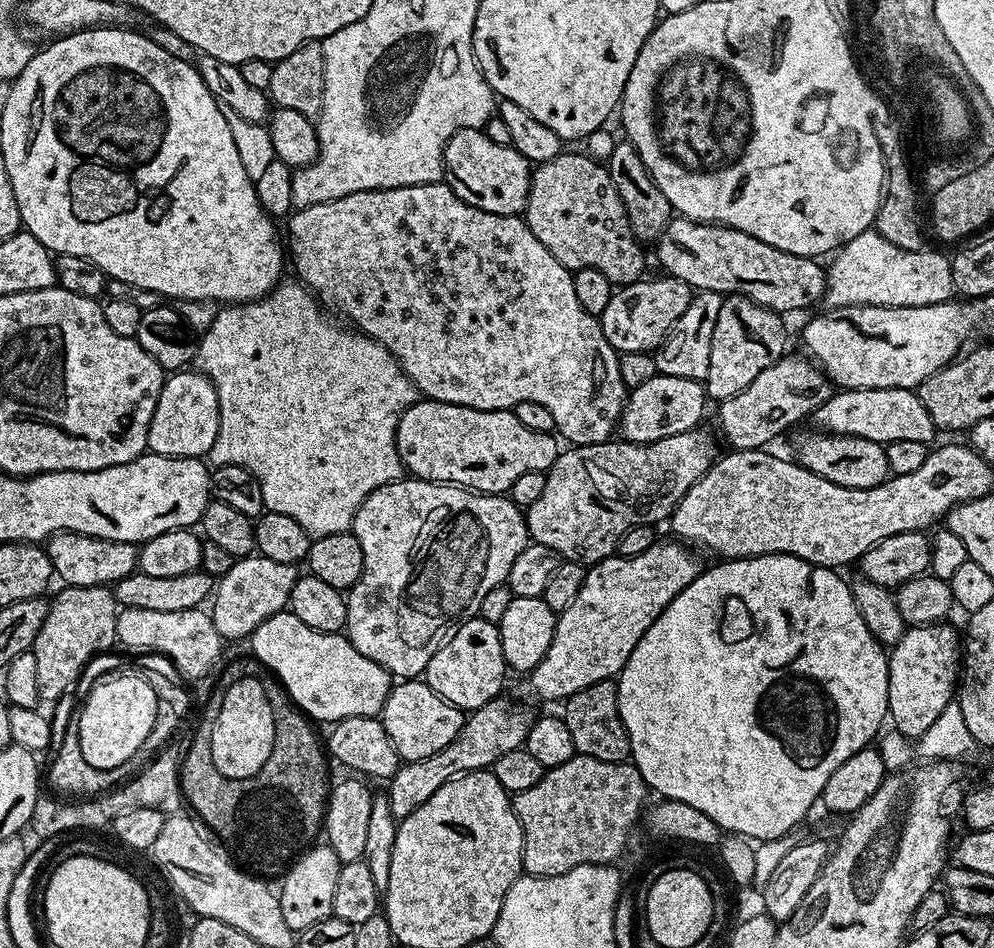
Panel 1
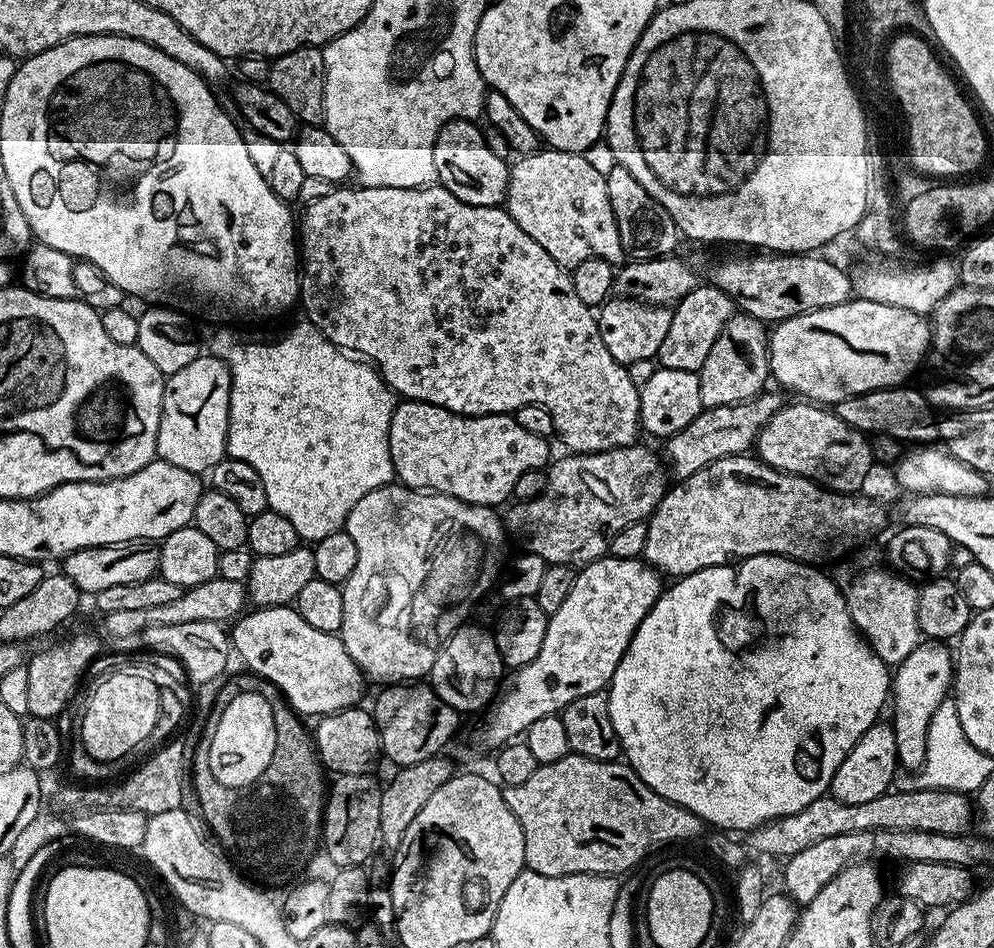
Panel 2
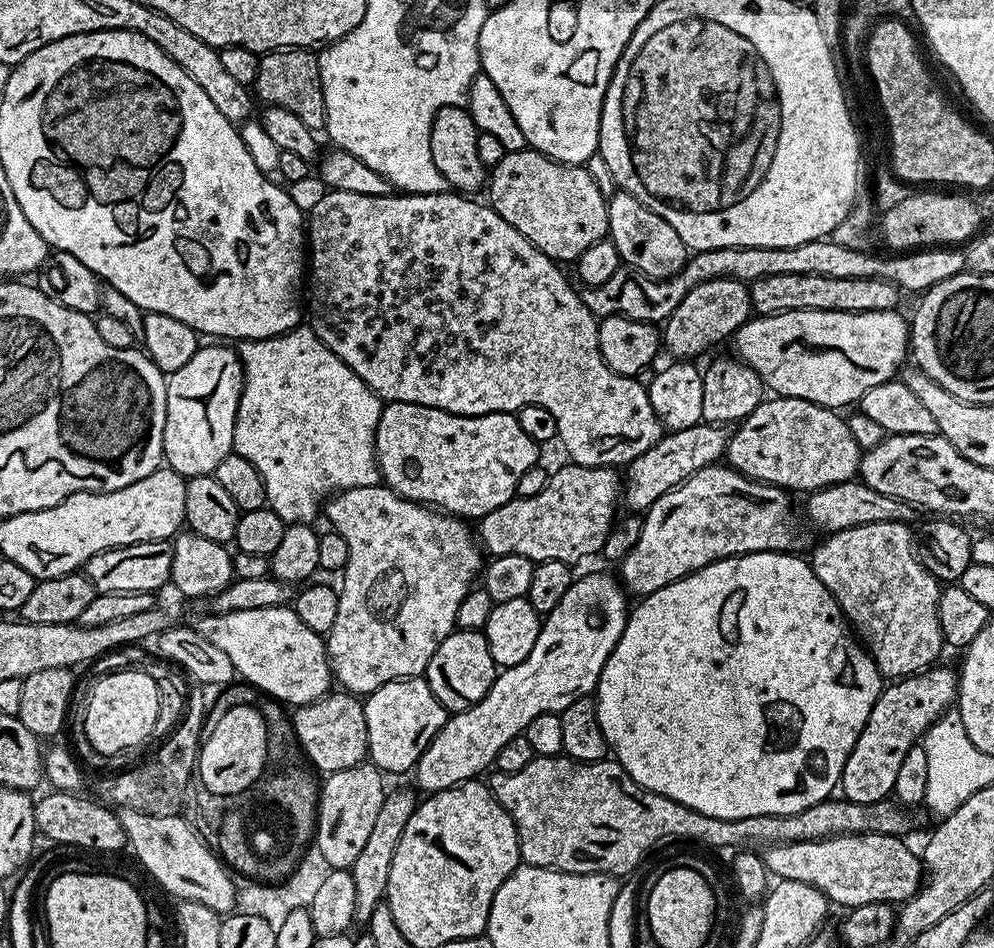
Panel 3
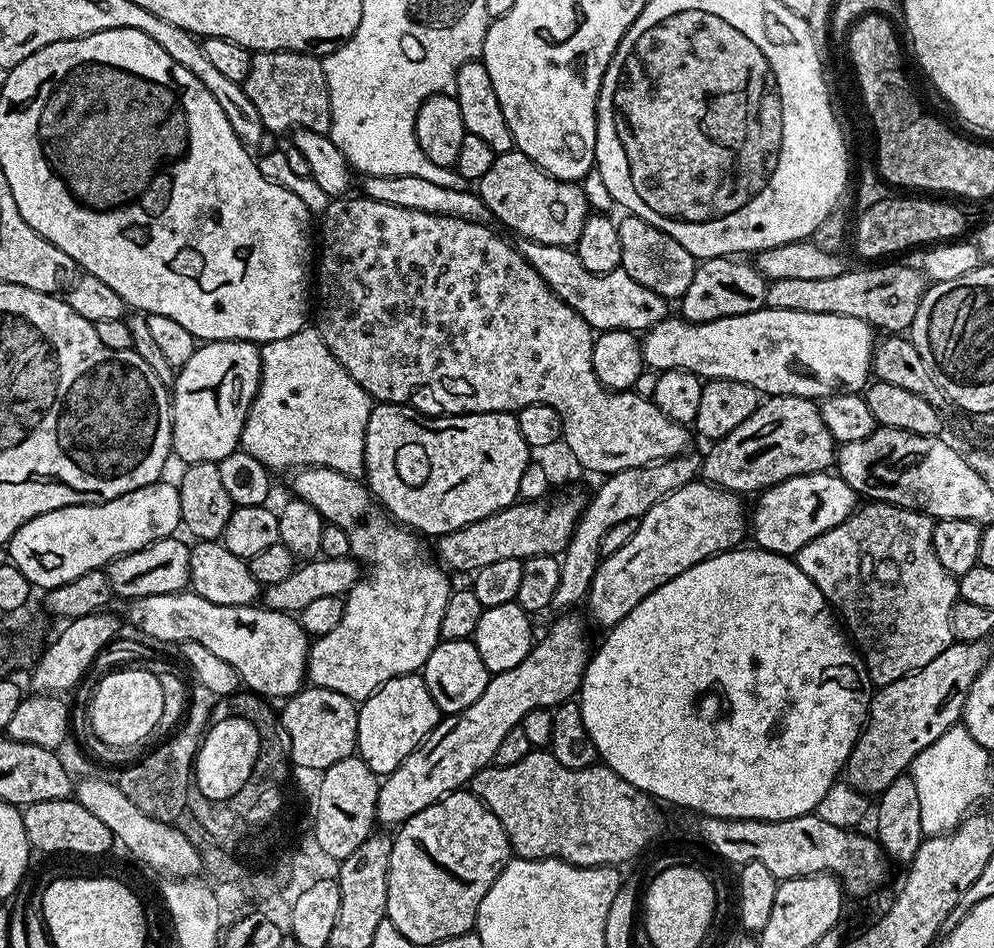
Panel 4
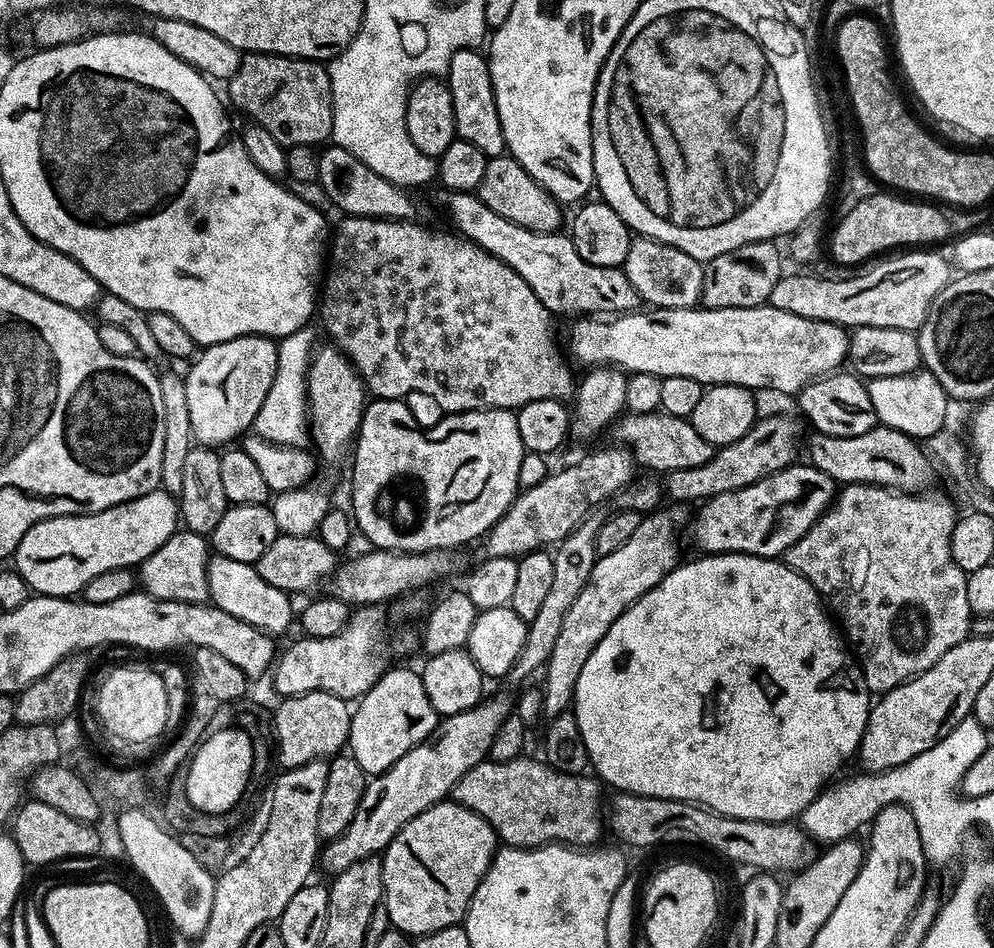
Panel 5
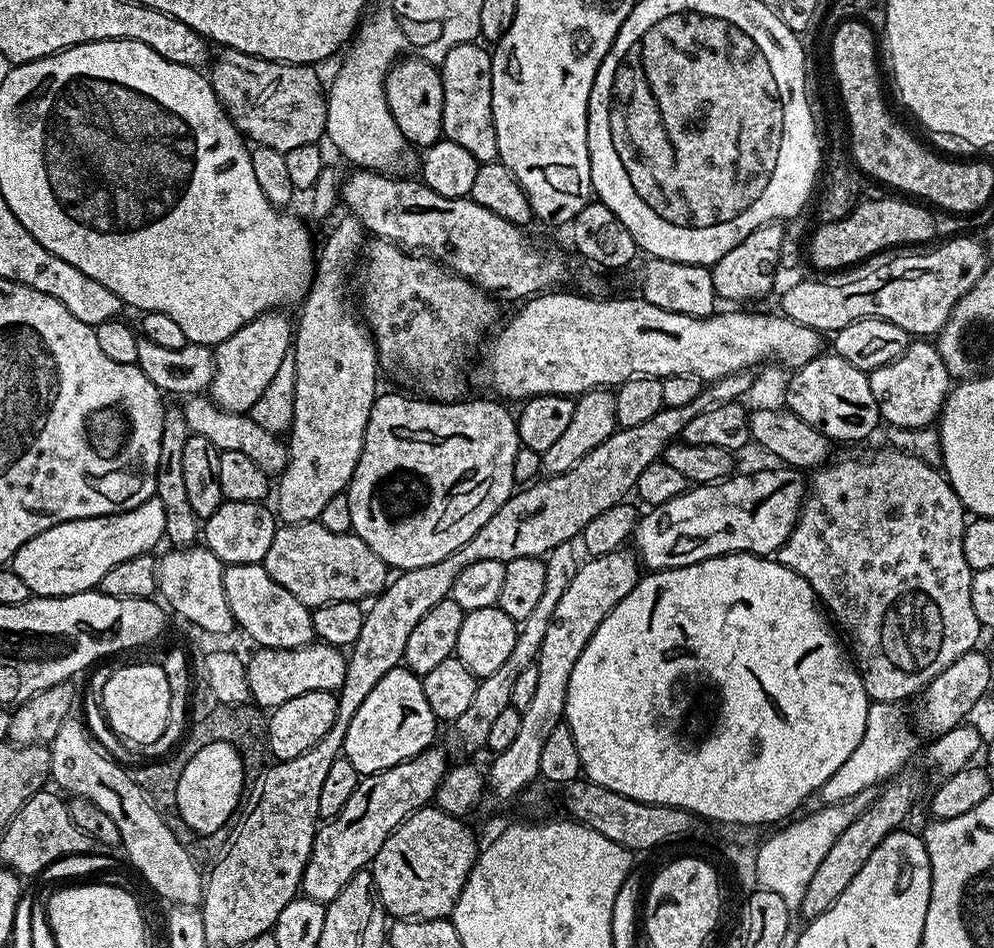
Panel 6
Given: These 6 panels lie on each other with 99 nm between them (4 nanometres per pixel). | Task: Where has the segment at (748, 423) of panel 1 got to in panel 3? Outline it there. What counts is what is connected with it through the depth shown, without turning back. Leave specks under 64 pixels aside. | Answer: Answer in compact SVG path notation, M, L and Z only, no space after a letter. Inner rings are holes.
M703 422L661 435L660 439L650 446L650 450L646 450L646 454L638 454L638 458L627 464L622 476L623 503L628 503L633 513L647 512L658 498L662 498L662 494L674 490L694 474L698 474L698 470L713 467L719 461L716 459L719 456L721 459L728 451L729 435L727 427Z

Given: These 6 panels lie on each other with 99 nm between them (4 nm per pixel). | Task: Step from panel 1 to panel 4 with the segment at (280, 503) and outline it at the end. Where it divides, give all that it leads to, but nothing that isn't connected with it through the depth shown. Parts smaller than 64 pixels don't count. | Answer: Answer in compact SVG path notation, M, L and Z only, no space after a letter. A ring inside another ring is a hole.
M305 326L290 334L290 338L267 341L260 348L260 385L258 394L248 411L239 447L250 453L270 470L288 468L329 468L347 476L364 476L364 447L366 446L366 422L374 401L354 378L330 354L326 342L315 327Z

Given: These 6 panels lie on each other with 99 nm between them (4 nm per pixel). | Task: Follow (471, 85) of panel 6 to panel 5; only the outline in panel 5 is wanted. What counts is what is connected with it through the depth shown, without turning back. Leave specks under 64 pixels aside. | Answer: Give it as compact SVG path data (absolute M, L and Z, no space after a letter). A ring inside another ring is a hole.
M463 48L450 58L446 73L446 83L450 98L454 102L454 122L459 139L478 146L482 154L489 158L505 155L502 122L498 118L498 106L494 98L494 86L490 78L488 62L483 51L476 48Z

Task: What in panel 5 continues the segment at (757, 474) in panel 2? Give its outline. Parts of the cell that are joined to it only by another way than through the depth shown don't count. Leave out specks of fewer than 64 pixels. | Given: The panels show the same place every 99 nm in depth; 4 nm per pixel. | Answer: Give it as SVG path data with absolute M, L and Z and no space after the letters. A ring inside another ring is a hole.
M684 506L668 507L672 508L666 509L667 507L665 507L663 510L656 510L651 514L645 515L640 521L638 531L620 549L614 550L614 554L606 554L599 557L592 571L590 571L589 581L582 587L578 598L575 598L574 602L571 603L565 618L562 619L562 628L558 633L558 638L555 639L554 650L550 651L548 661L542 668L542 675L544 674L542 691L544 694L545 717L557 716L573 707L578 674L582 674L582 666L586 666L586 658L590 658L590 654L594 654L594 646L598 646L598 642L606 634L606 630L610 630L610 626L614 626L616 619L631 604L638 602L638 598L642 598L642 594L646 594L650 589L656 588L658 582L662 582L666 578L666 574L672 572L681 563L679 528L684 523L684 527L689 523L690 512Z

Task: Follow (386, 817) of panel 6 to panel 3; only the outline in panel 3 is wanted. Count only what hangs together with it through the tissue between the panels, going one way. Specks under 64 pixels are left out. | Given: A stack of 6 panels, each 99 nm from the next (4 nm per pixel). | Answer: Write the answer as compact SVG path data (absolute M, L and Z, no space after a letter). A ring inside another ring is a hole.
M592 572L581 580L580 577L573 579L562 602L558 602L558 606L554 606L554 610L543 617L538 642L534 642L534 650L530 650L527 658L518 662L518 666L503 669L487 694L474 707L449 715L442 730L438 730L438 734L430 742L430 746L426 746L422 758L418 758L416 763L415 787L421 793L441 792L455 784L477 779L481 775L479 772L487 773L493 767L498 750L502 750L502 746L506 746L510 738L523 734L526 726L530 726L530 722L538 718L538 714L558 714L566 710L570 702L595 693L602 666L606 666L614 646L618 646L618 638L622 638L630 615L629 597L621 581L615 575L612 576L607 576L604 572Z

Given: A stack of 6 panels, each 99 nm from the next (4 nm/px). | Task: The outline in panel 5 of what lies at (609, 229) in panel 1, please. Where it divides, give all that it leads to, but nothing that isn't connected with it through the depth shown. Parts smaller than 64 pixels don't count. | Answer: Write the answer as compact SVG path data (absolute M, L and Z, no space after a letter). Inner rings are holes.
M513 156L491 157L475 193L482 202L486 202L486 206L490 206L490 210L494 210L494 214L502 214L502 218L510 218L510 222L518 222L518 226L526 226L526 230L555 232L561 227L562 206L541 184L530 178L530 174L526 174Z

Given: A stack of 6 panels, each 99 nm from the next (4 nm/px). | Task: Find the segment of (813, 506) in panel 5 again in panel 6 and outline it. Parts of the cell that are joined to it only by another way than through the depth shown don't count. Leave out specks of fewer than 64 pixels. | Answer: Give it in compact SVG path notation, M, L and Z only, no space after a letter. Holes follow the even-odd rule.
M775 467L764 468L753 476L733 474L719 484L697 484L678 494L678 498L670 498L670 502L649 507L648 513L639 517L634 533L639 563L648 570L663 570L731 552L771 557L790 538L806 495L803 471Z

